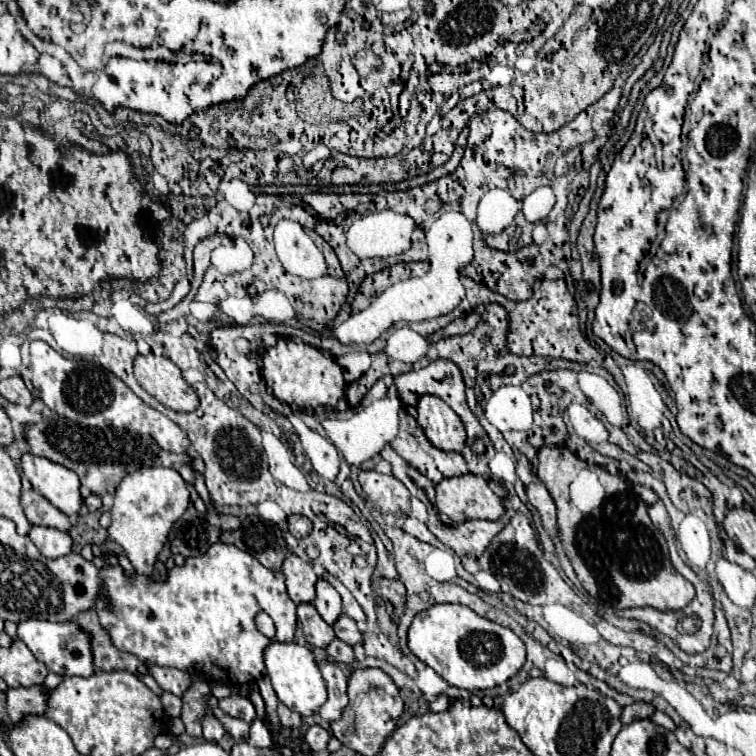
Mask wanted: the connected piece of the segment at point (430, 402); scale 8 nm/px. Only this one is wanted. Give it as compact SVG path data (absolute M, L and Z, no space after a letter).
M424 395L416 405L418 423L430 443L442 451L462 451L466 431L460 417L436 395Z

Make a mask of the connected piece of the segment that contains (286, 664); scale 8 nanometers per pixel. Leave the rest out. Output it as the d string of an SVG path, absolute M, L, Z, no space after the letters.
M272 641L264 649L264 665L266 665L266 673L270 677L270 683L274 687L278 701L284 703L288 709L298 711L302 715L314 715L318 711L318 707L326 701L324 679L318 671L314 655L308 647L302 647L298 643Z

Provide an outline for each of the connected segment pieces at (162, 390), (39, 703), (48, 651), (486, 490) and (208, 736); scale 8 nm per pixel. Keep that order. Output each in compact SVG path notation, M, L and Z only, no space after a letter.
M154 353L138 355L134 359L134 375L140 387L164 407L174 411L196 411L198 395L168 357L156 357Z
M44 683L36 687L18 687L6 691L6 711L12 723L18 723L24 715L44 715L48 709L48 689Z
M28 619L28 621L18 623L18 637L34 653L34 657L38 661L42 661L56 675L62 675L62 677L68 677L68 675L88 677L88 675L94 673L92 653L90 653L90 639L84 631L78 629L78 625L74 621L72 623L52 623L52 621Z
M466 473L442 479L436 485L436 509L462 523L468 519L496 521L504 513L502 499L488 487L484 477Z
M206 713L204 719L202 719L202 737L206 741L220 741L222 735L224 735L224 727L220 725L220 721L212 715L212 713Z

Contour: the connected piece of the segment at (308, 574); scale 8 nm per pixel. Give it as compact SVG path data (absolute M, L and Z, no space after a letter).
M290 553L284 559L282 573L286 577L286 589L290 599L300 605L300 603L312 603L314 601L314 585L316 585L316 575L312 571L312 563L306 559L300 559L298 555Z

